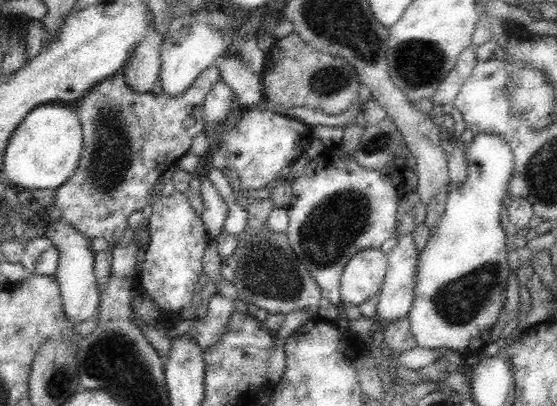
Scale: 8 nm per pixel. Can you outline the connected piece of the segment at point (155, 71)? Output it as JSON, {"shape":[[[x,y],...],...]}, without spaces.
{"shape":[[[150,27],[144,40],[131,51],[122,70],[134,91],[148,93],[159,79],[162,41],[162,35]]]}

